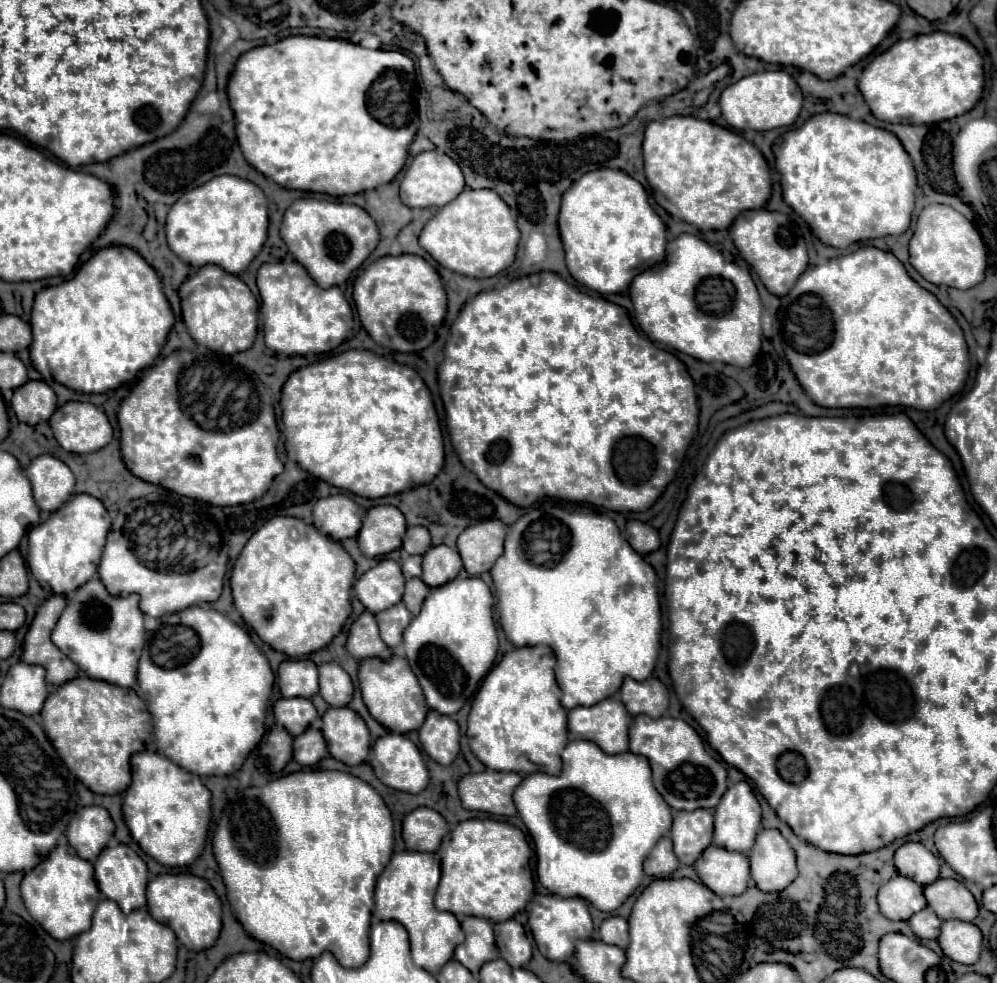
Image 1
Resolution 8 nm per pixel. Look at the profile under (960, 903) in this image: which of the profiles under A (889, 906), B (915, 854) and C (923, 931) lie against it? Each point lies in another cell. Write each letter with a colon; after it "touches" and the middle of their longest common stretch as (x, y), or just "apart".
A: touches (924, 896)
B: touches (932, 881)
C: touches (935, 913)

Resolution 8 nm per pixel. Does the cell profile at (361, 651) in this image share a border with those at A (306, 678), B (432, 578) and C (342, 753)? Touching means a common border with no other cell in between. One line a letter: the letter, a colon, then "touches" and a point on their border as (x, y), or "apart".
A: apart
B: apart
C: apart

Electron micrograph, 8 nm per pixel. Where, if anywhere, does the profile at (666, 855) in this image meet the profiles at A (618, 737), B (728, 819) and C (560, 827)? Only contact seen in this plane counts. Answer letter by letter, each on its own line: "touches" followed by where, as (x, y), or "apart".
A: apart
B: apart
C: touches (649, 852)

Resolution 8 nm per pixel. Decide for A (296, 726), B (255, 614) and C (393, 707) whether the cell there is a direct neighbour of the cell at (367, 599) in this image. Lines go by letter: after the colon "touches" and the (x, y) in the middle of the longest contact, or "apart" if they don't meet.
A: apart
B: touches (352, 587)
C: apart

